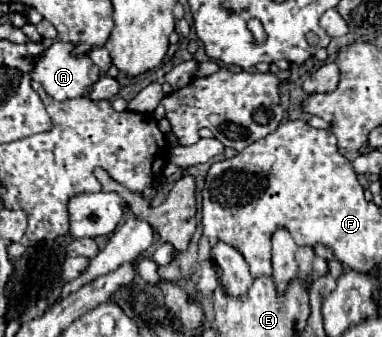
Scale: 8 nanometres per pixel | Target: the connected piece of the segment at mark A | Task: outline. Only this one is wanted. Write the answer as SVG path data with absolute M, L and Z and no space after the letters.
M52 44L52 48L48 48L40 60L36 60L36 68L32 72L32 78L60 102L84 96L100 78L98 68L88 56L74 58L70 50L72 44Z

